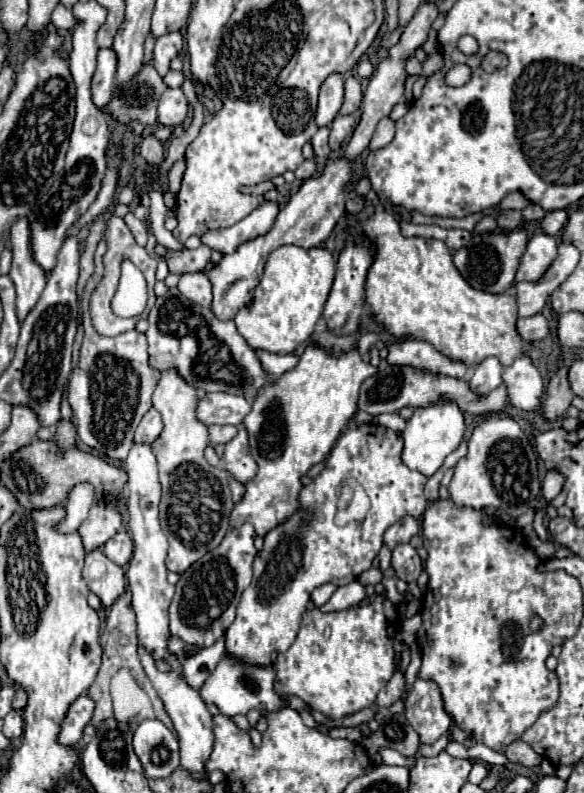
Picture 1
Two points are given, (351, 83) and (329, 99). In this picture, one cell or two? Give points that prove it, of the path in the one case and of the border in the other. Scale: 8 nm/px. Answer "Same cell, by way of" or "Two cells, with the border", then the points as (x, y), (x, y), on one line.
Two cells, with the border (339, 115), (340, 108), (342, 107), (344, 99), (344, 82), (346, 76)

